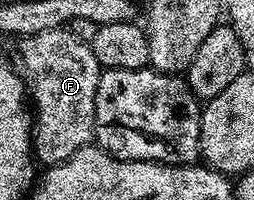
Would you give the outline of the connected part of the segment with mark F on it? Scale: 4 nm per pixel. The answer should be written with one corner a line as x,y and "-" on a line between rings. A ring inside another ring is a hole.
66,26
26,36
22,43
21,74
29,84
33,104
33,155
43,165
60,163
95,138
95,98
101,68
91,44
77,41

